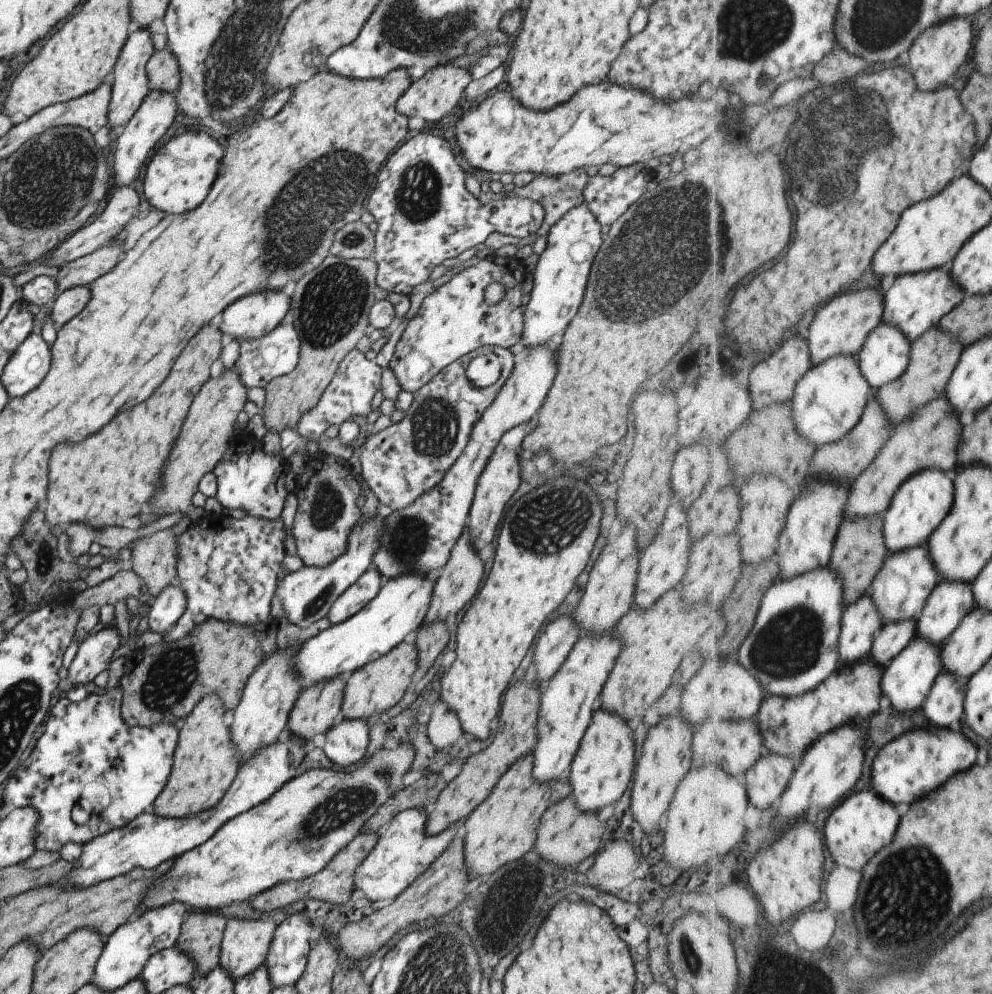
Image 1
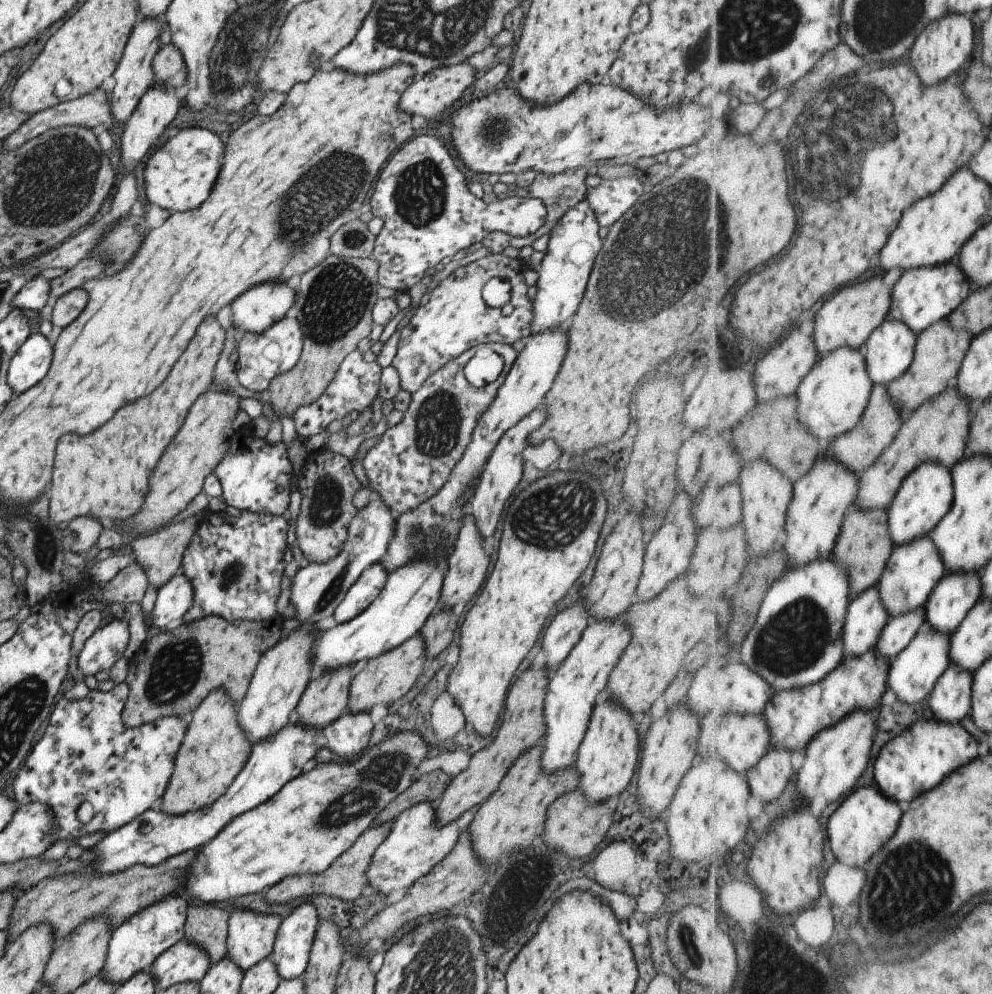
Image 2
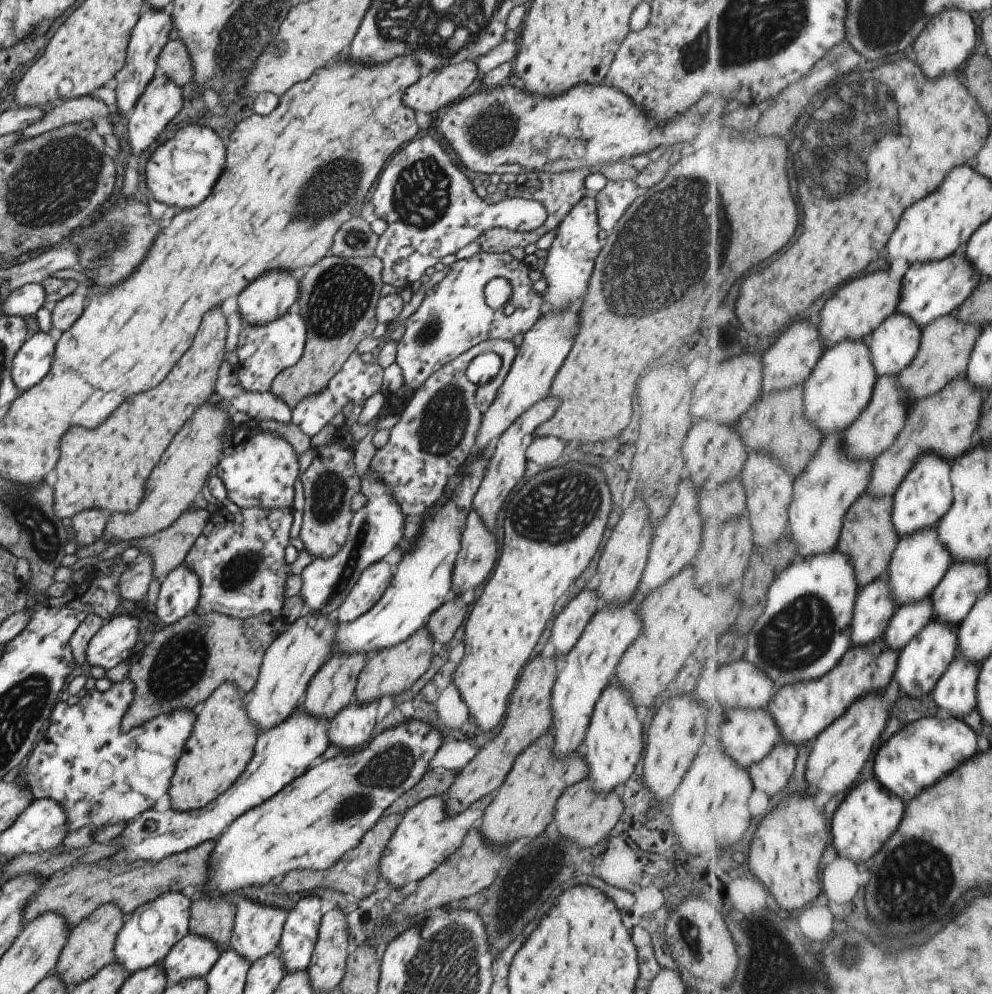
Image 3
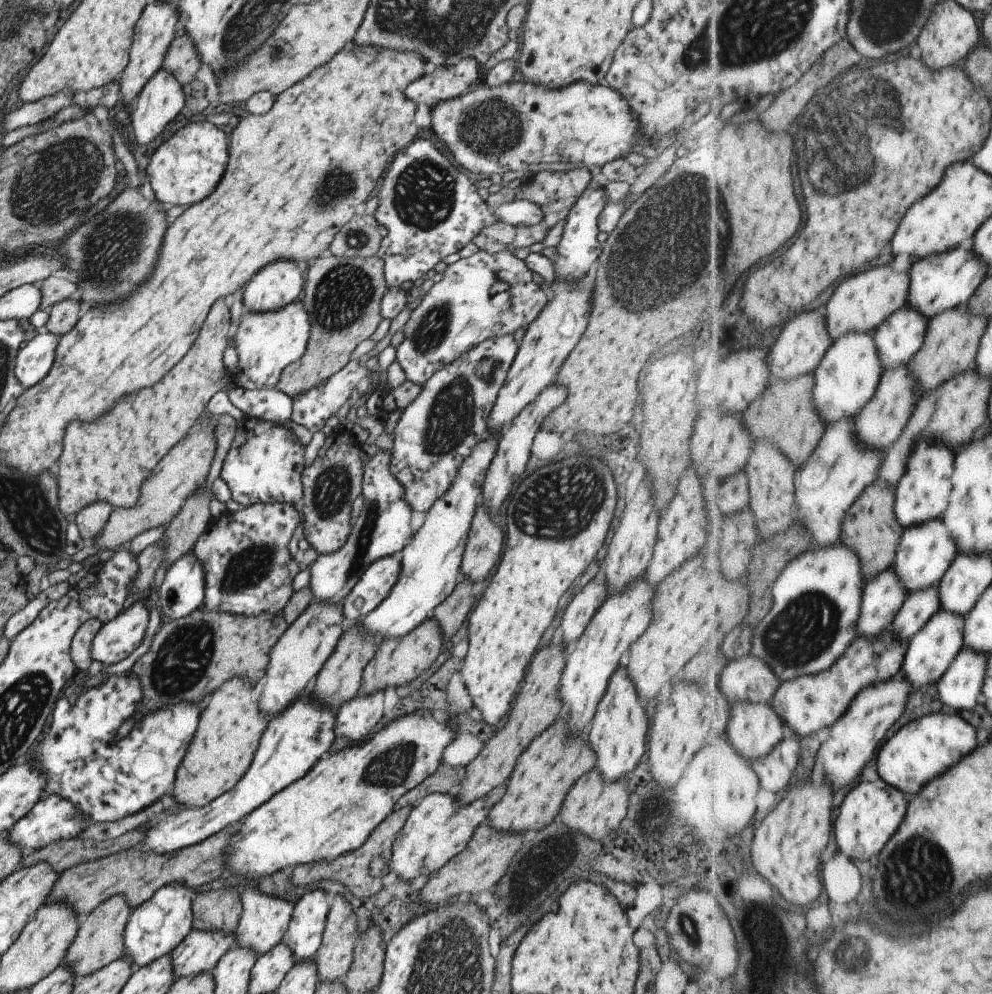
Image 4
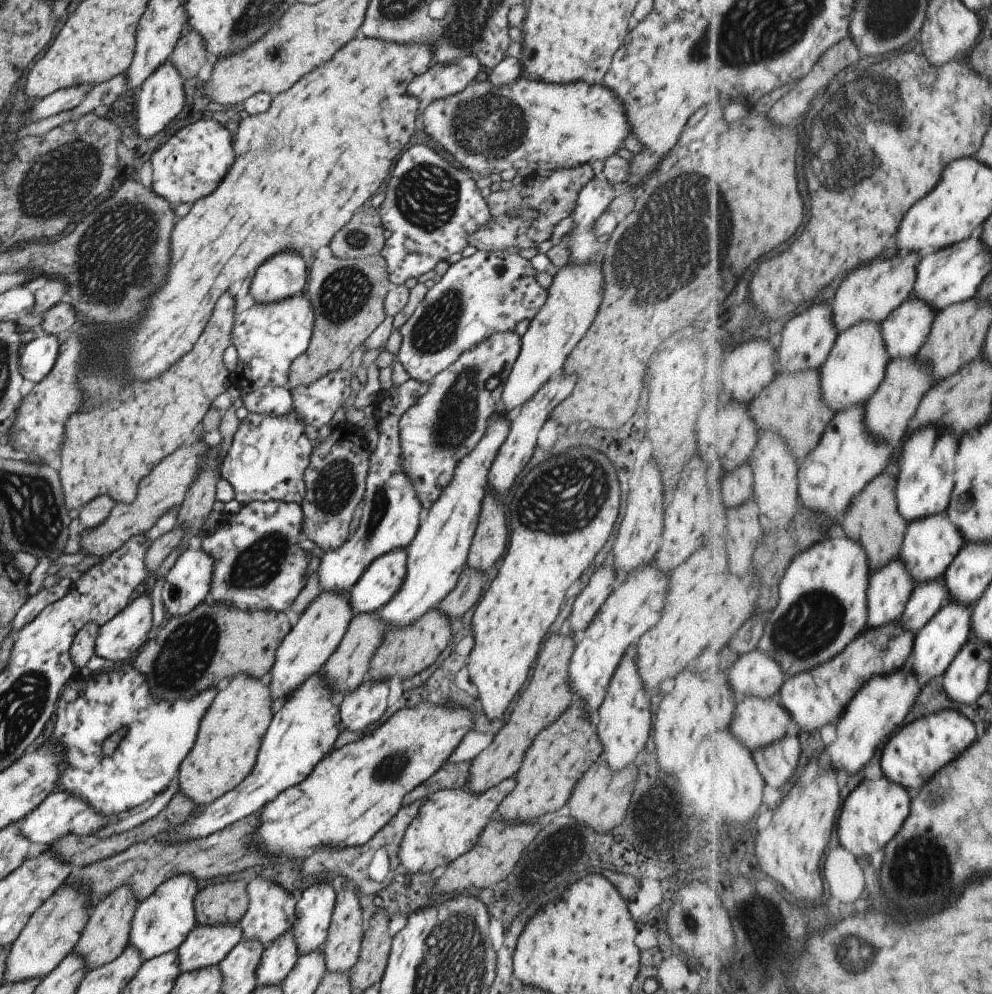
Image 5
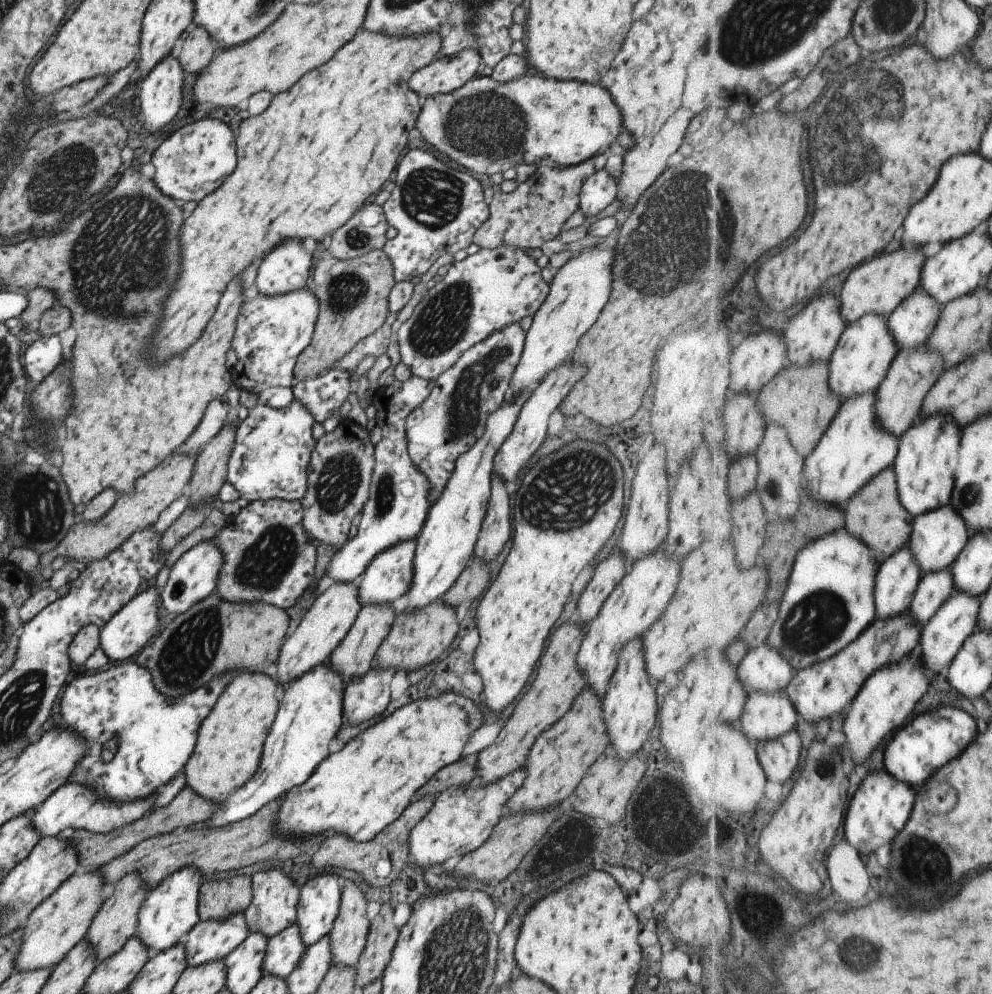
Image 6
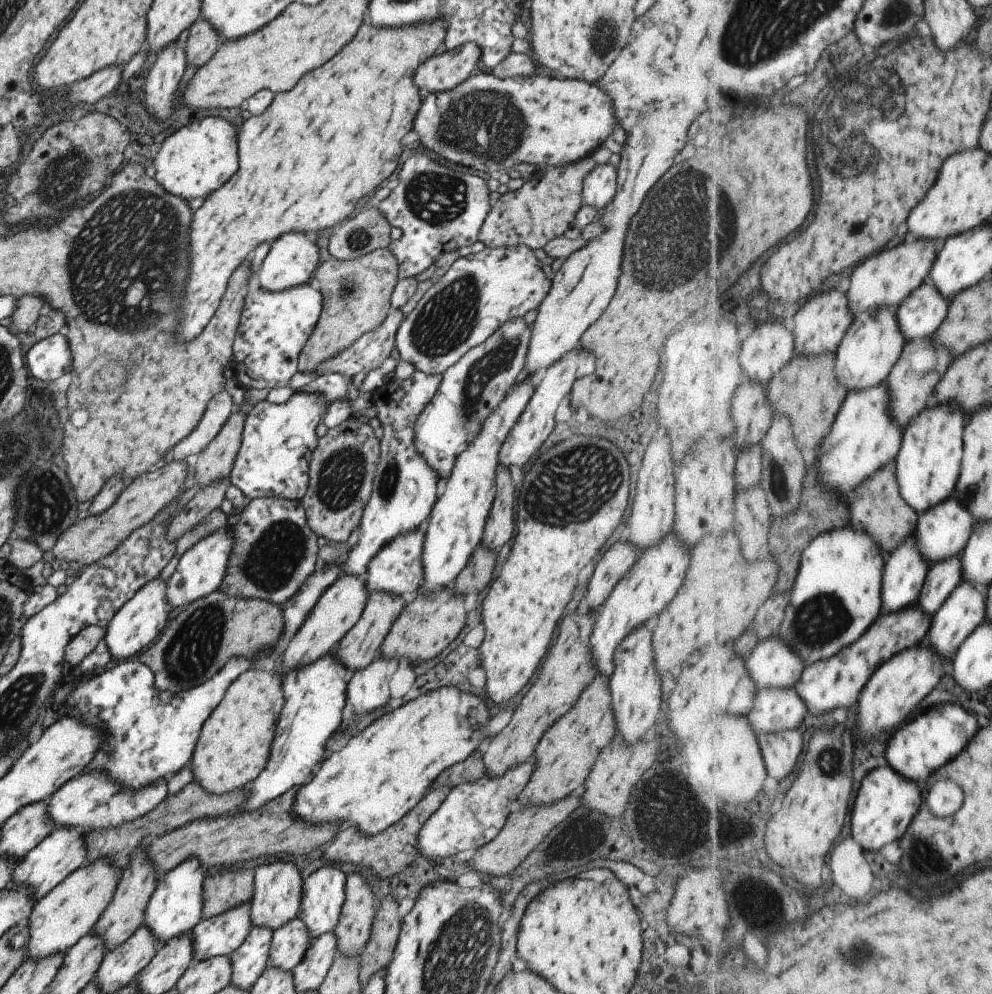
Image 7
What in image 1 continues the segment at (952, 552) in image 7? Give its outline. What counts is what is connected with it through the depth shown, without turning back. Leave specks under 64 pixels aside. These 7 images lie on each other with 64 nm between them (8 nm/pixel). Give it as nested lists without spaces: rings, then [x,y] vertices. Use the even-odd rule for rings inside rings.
[[[927,544],[889,554],[881,572],[869,590],[872,599],[885,618],[891,621],[918,619],[925,608],[929,595],[940,582],[940,574],[931,558]]]

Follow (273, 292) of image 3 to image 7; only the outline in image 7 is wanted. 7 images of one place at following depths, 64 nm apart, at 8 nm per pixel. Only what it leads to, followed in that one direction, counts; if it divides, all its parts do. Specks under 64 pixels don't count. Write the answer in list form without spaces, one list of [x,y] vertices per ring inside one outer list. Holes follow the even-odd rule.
[[[284,232],[270,243],[269,250],[257,270],[257,280],[262,289],[269,292],[280,291],[307,283],[319,260],[317,245],[311,242],[307,235],[300,232]]]

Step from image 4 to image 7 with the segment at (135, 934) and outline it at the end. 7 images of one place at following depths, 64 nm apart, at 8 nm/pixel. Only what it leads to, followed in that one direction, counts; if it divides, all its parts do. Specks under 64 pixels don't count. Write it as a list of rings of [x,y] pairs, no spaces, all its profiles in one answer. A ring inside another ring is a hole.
[[[189,857],[159,877],[157,886],[146,904],[142,924],[160,944],[191,931],[202,919],[202,878],[205,873],[197,858]]]

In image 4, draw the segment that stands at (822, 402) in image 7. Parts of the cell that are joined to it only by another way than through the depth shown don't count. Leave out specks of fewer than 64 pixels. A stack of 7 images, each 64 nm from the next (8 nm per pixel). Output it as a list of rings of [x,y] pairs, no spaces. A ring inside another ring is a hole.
[[[815,372],[799,378],[773,379],[764,394],[743,413],[743,420],[754,440],[771,439],[792,458],[793,466],[803,467],[807,458],[820,446],[827,424],[812,397],[816,385]]]

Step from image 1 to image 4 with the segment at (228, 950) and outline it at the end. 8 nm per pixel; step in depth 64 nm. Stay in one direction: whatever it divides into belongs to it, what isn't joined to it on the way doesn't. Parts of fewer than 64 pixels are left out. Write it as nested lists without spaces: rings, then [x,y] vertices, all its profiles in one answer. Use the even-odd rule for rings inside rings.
[[[249,883],[243,886],[243,891],[240,893],[242,911],[233,934],[236,936],[234,945],[250,948],[250,951],[255,951],[259,956],[283,940],[287,934],[293,904],[263,893],[256,888],[256,885],[256,883]]]

